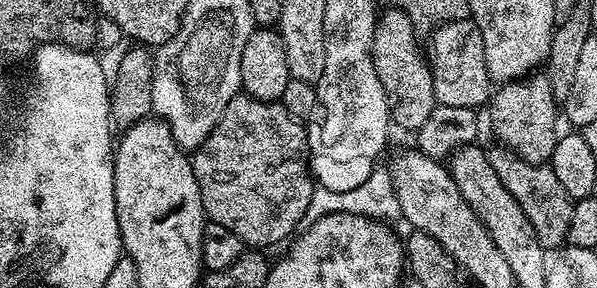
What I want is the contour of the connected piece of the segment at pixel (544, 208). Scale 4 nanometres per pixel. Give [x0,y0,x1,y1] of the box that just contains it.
[488,147,574,250]

